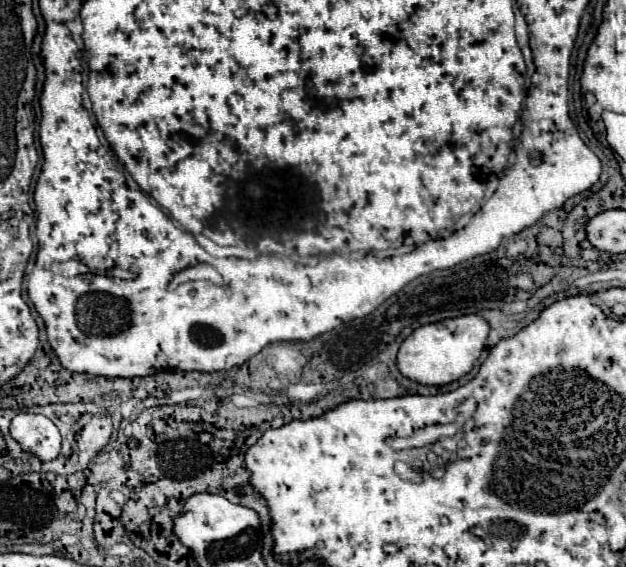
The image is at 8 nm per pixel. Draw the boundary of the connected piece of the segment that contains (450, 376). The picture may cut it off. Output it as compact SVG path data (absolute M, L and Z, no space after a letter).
M481 315L455 317L417 327L401 345L397 355L399 371L423 385L447 385L469 373L479 359L489 335L489 323Z

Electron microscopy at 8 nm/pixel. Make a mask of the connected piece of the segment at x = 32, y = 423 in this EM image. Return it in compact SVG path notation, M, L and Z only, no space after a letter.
M19 413L11 421L9 433L21 445L23 451L31 453L39 461L51 461L59 455L61 449L59 429L45 415Z

